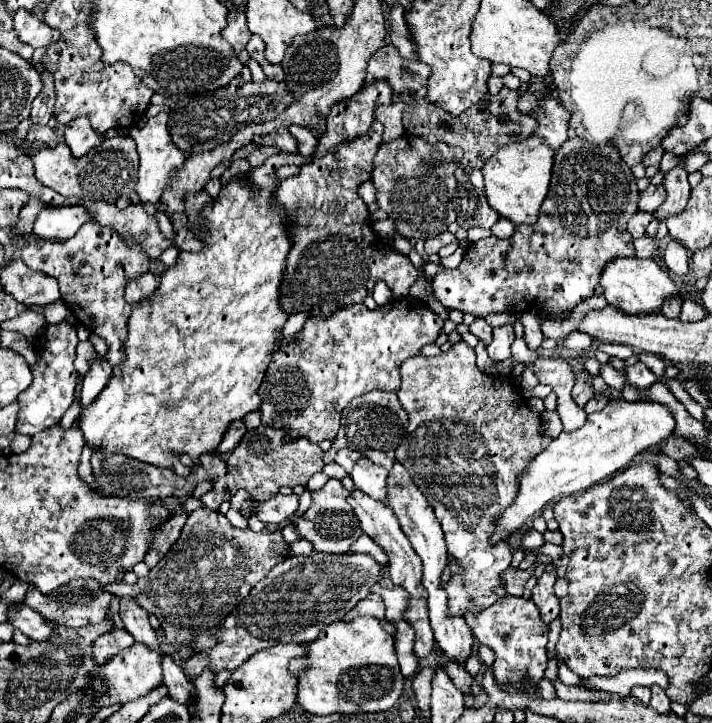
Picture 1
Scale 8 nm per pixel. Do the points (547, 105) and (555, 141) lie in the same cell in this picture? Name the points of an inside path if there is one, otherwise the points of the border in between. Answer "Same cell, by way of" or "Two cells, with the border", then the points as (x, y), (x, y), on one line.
Same cell, by way of (557, 123)

